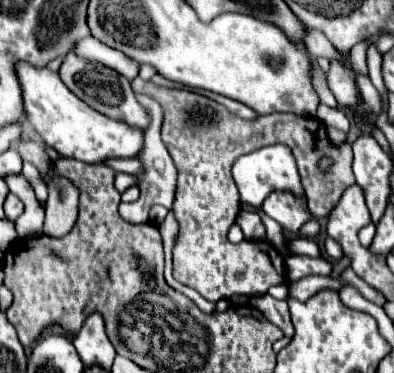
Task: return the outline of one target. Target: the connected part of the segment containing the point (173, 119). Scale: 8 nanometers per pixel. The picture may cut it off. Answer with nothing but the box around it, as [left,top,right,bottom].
[133,78,355,303]

